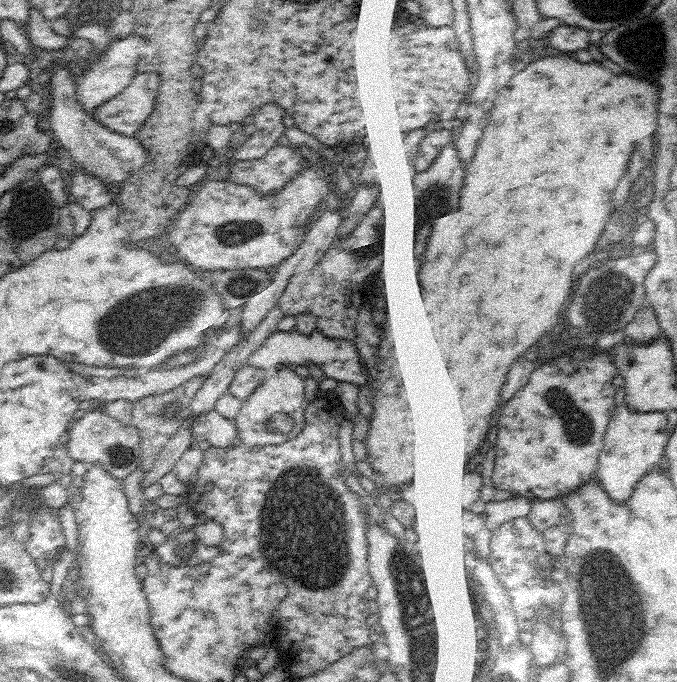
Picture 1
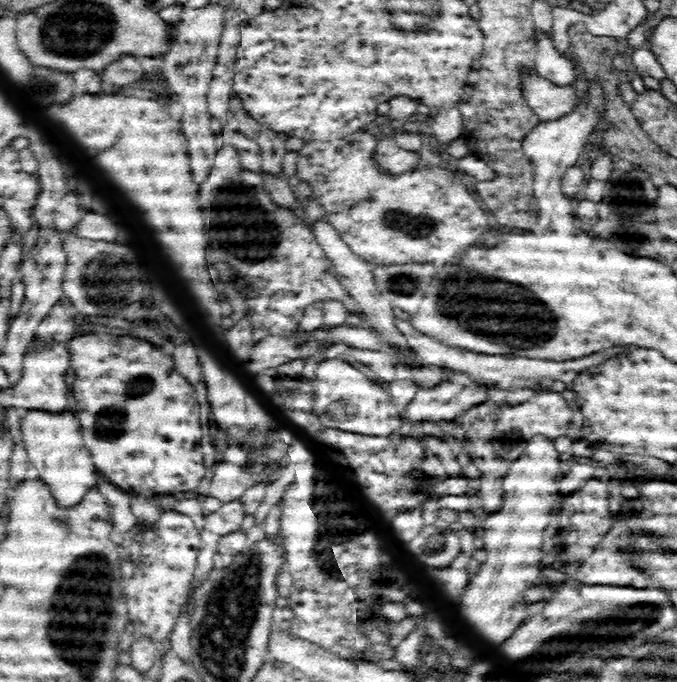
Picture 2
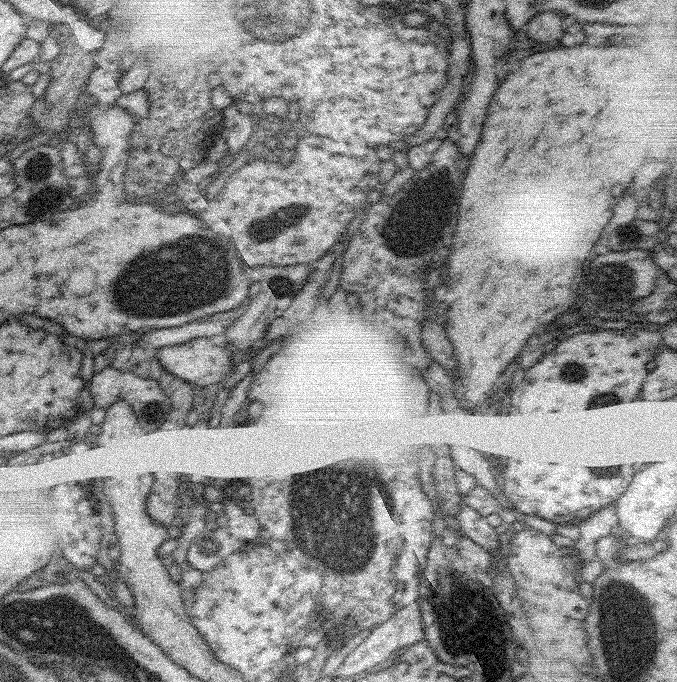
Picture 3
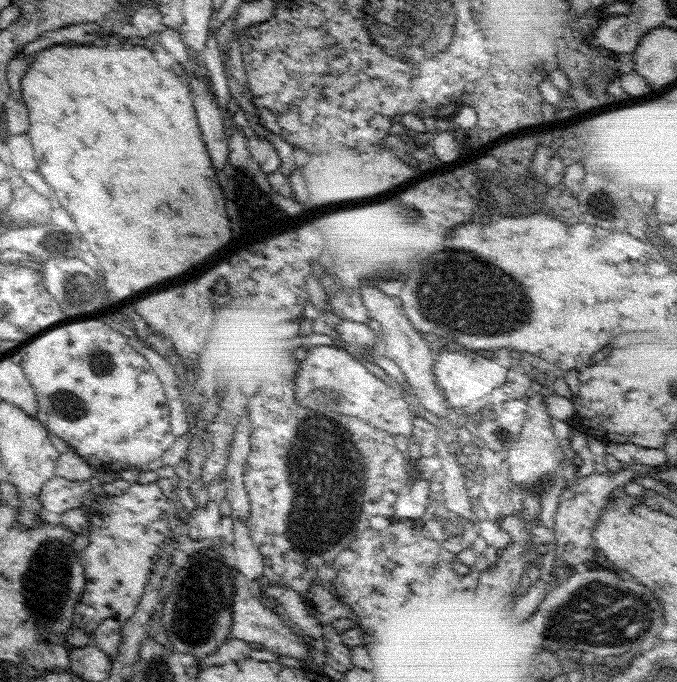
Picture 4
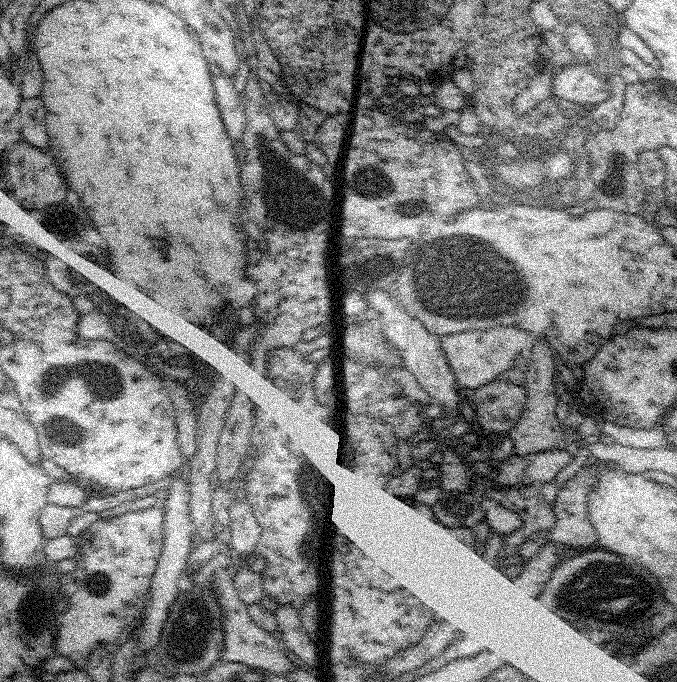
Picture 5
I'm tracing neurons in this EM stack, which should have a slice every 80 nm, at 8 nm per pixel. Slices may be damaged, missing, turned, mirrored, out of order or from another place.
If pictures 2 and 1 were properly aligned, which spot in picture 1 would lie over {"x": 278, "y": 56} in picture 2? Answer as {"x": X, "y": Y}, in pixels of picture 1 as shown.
{"x": 416, "y": 56}

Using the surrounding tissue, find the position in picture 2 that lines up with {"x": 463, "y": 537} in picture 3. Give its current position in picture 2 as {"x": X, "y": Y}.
{"x": 237, "y": 519}

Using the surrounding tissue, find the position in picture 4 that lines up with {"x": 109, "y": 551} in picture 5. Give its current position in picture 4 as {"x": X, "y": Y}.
{"x": 106, "y": 520}

